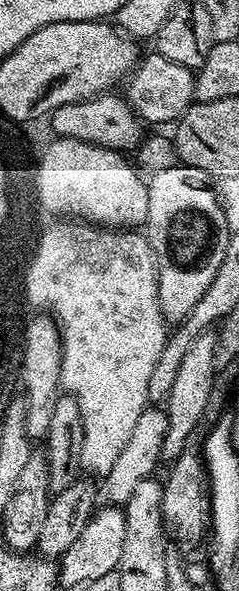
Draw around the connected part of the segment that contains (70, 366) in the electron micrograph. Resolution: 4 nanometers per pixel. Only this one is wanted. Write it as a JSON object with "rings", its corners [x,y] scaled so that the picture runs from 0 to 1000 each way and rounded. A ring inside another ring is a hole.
{"rings":[[[243,372],[230,382],[209,382],[192,391],[172,391],[167,401],[155,404],[155,415],[142,418],[138,435],[126,438],[126,450],[109,460],[105,487],[117,501],[121,516],[167,518],[180,526],[205,528],[238,543],[243,557],[259,560],[259,651],[255,658],[272,665],[301,668],[318,677],[318,684],[335,684],[335,704],[351,711],[351,751],[335,765],[335,778],[343,780],[339,794],[360,795],[377,802],[410,802],[406,805],[439,805],[452,799],[469,799],[469,783],[485,780],[485,772],[502,772],[502,765],[519,758],[519,751],[536,751],[536,738],[552,738],[552,724],[569,724],[569,711],[586,711],[586,697],[607,694],[619,685],[619,643],[636,638],[636,623],[653,623],[653,609],[669,609],[669,596],[686,596],[695,575],[703,570],[703,547],[678,523],[669,521],[669,508],[661,506],[661,448],[644,445],[644,428],[619,413],[607,394],[577,393],[556,396],[544,386],[431,386],[410,379],[364,379],[339,372]]]}

